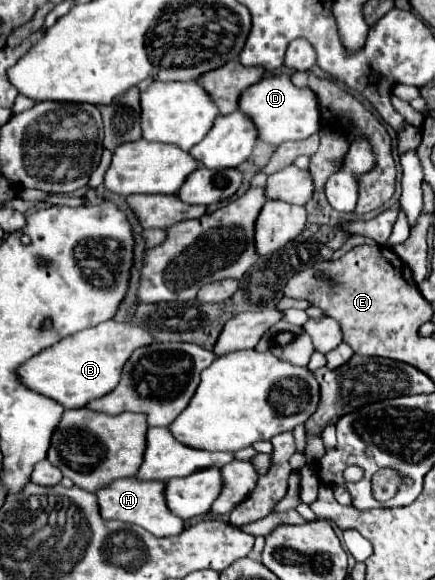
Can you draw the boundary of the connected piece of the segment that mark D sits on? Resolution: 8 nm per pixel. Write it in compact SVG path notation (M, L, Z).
M287 73L267 75L259 83L247 87L239 97L239 111L253 121L257 129L257 141L263 141L273 147L285 141L307 139L319 131L317 99L311 97L311 91L295 87Z

